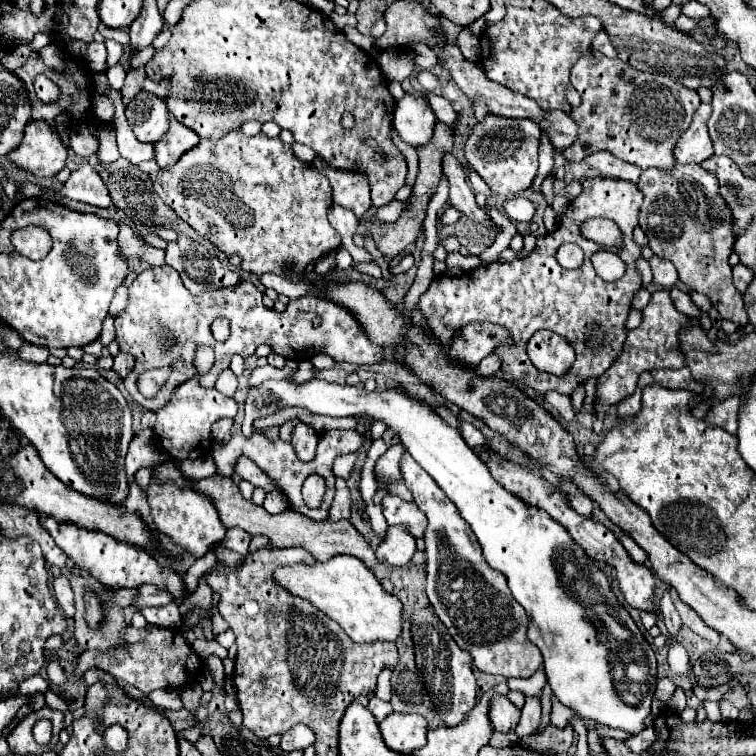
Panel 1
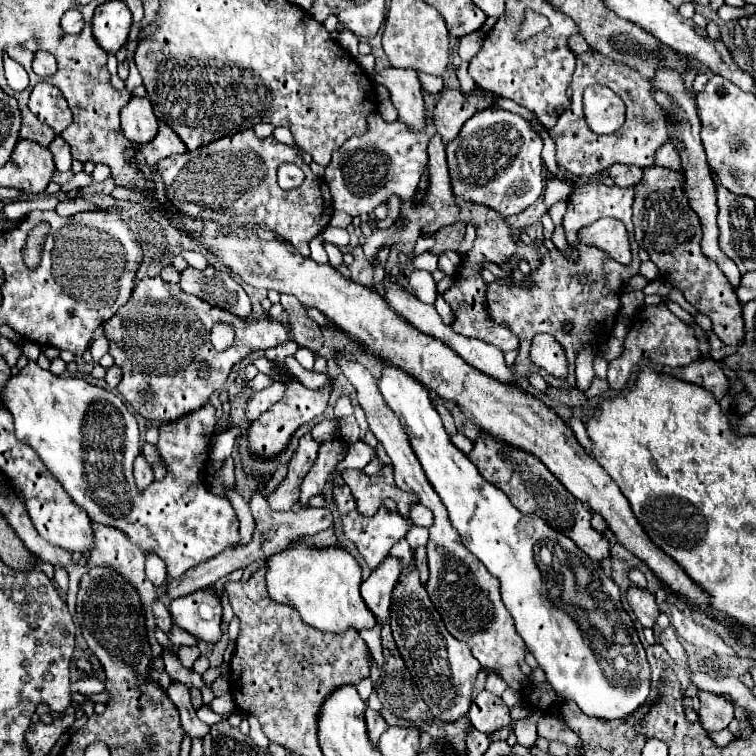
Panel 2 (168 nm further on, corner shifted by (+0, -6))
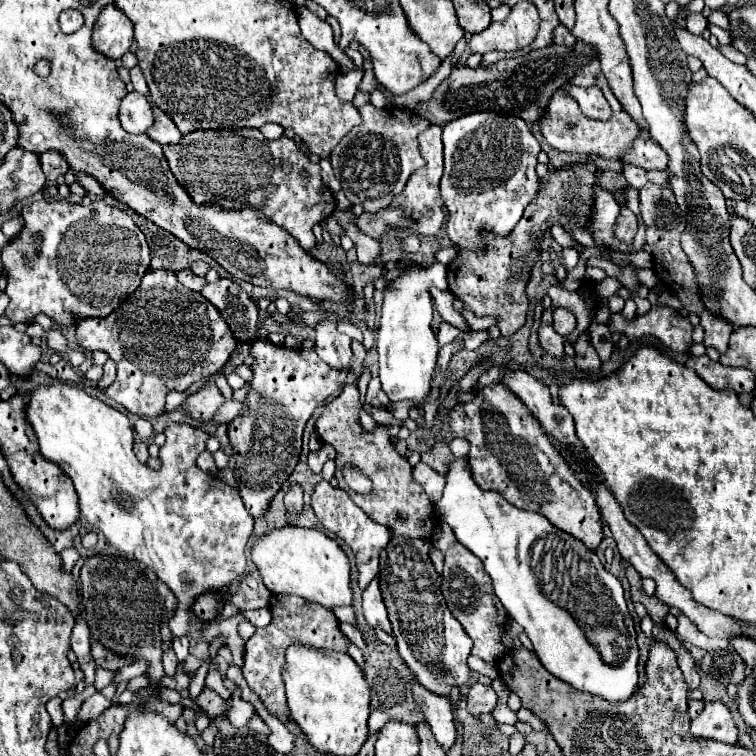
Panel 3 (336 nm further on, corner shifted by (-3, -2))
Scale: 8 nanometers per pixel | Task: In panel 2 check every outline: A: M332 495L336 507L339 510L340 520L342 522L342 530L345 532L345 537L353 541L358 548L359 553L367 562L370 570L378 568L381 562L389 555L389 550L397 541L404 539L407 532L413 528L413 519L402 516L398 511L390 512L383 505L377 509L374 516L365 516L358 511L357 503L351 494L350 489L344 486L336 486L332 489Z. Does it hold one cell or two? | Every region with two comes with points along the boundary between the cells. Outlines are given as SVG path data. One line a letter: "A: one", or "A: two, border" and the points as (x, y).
A: one

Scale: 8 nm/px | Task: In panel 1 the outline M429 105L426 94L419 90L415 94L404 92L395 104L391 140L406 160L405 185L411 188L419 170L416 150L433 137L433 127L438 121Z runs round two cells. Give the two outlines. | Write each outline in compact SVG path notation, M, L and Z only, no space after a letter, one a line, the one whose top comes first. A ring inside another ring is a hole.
M419 90L415 94L404 92L403 97L396 100L393 125L400 138L416 149L418 146L425 145L433 137L433 127L438 121L429 105L426 94Z
M392 125L392 137L391 140L394 143L395 147L401 151L403 157L406 160L407 164L407 174L406 174L406 180L405 185L409 185L411 188L415 186L416 177L419 170L419 158L417 154L417 149L413 146L410 146L409 144L406 144L402 138L398 135L399 133L395 129L394 125Z

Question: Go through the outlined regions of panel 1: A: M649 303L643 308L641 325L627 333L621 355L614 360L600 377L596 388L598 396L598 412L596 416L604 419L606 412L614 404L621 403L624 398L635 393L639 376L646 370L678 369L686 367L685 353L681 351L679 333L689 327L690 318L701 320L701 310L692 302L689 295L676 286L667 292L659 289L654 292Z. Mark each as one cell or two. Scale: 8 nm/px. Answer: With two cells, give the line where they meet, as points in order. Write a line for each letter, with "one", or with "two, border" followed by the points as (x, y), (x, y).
A: two, border (669, 292), (668, 295), (672, 305), (689, 318)

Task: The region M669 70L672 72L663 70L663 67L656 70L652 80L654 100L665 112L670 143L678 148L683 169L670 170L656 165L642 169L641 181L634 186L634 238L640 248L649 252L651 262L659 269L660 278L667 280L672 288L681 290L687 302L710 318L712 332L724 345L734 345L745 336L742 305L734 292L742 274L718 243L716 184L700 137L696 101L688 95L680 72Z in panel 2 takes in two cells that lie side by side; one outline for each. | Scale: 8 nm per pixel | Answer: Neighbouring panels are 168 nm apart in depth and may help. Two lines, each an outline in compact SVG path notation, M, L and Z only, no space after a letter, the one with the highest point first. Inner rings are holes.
M659 67L654 75L652 83L654 85L654 100L662 107L667 119L669 127L670 143L678 148L682 161L682 187L685 187L685 195L689 200L689 204L693 211L698 214L702 225L701 249L705 256L708 256L717 265L721 267L721 271L725 273L726 279L729 280L731 286L736 287L741 281L741 271L733 260L729 259L720 249L718 243L719 227L717 227L718 206L716 204L716 184L712 178L712 173L706 160L706 153L700 137L700 118L698 116L698 108L696 101L687 93L684 87L684 77L679 71L669 69L672 72L663 70Z
M656 165L642 169L641 181L634 186L634 238L640 248L649 252L651 262L659 269L660 278L667 280L672 288L681 290L687 302L710 318L712 332L724 345L734 345L745 336L742 305L721 267L702 252L702 225L689 204L682 183L682 171Z

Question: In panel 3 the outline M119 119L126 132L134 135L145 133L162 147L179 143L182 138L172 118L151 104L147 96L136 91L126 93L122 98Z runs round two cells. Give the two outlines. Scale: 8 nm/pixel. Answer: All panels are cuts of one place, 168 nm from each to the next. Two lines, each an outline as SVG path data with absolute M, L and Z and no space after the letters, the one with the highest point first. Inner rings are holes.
M136 91L126 93L119 106L122 128L134 135L146 133L154 123L151 105L147 96Z
M151 105L153 111L154 123L145 134L157 144L162 145L174 145L179 143L182 138L182 134L176 124L173 123L172 118L165 114L164 111L160 111L160 108Z

